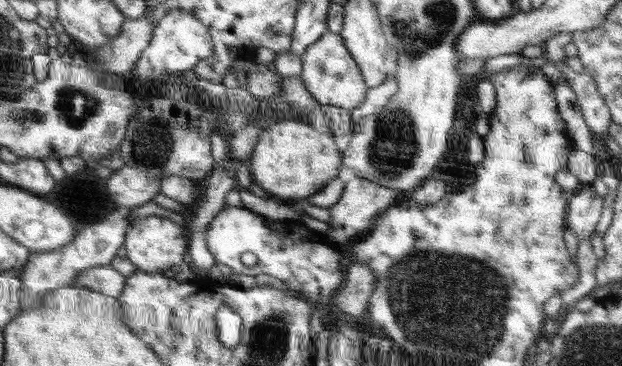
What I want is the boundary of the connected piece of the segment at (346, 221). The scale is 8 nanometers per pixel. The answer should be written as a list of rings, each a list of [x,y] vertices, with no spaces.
[[[359,177],[350,180],[345,184],[338,202],[328,208],[331,219],[328,223],[330,231],[326,236],[338,244],[345,244],[350,236],[354,236],[364,229],[372,230],[378,217],[398,200],[399,193],[392,188],[384,188],[384,186],[378,186],[374,182]]]

